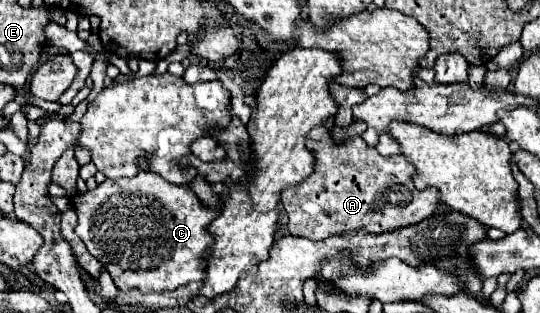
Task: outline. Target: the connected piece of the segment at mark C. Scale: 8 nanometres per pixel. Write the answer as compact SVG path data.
M142 171L132 179L106 179L92 191L80 195L76 193L76 197L70 199L70 203L78 215L76 235L84 241L90 255L94 255L102 263L102 267L112 275L114 285L120 291L138 289L144 295L162 293L174 291L184 283L204 279L202 255L212 245L206 227L218 215L218 211L208 211L208 207L200 207L190 187L172 185L152 171Z

